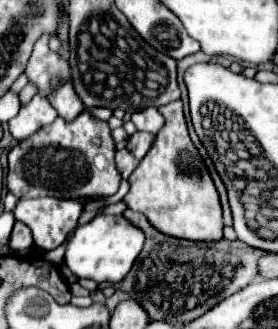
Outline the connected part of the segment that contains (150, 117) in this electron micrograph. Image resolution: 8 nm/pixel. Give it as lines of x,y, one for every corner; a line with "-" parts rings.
147,107
143,111
133,113
131,121
135,123
137,131
147,131
147,133
153,133
153,135
163,127
163,117
155,107

